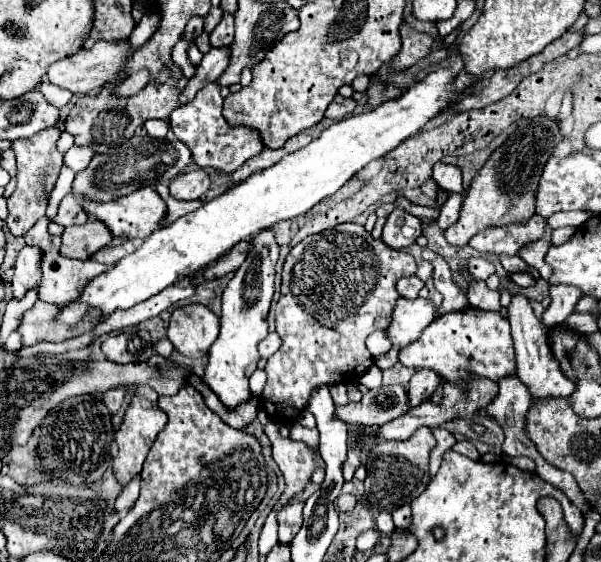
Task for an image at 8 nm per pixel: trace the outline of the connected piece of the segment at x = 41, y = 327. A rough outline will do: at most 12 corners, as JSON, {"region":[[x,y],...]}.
{"region":[[38,299],[22,315],[22,347],[42,341],[62,343],[92,331],[104,319],[82,327],[62,327],[54,315],[62,307]]}

